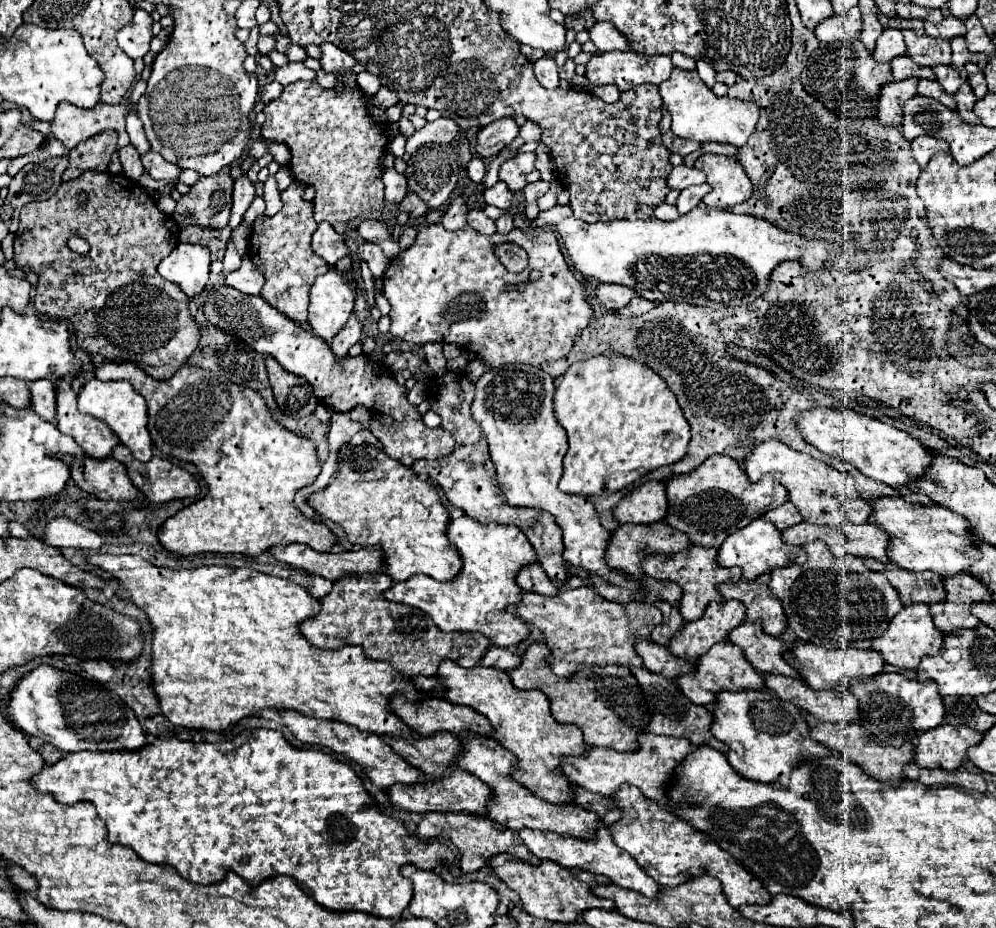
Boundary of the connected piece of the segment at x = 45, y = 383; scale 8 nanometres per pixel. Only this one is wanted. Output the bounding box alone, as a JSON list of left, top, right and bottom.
[29,380,53,420]

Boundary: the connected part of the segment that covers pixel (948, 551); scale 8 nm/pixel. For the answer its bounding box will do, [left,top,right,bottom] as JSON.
[871,496,977,576]

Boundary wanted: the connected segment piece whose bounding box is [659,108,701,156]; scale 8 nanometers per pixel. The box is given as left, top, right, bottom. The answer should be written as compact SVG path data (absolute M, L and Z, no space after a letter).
M667 108L661 110L661 138L663 138L663 144L669 152L677 152L681 156L687 156L691 154L693 150L699 150L701 148L701 142L693 142L693 140L685 140L685 138L679 138L671 132L671 118L669 118L669 112Z

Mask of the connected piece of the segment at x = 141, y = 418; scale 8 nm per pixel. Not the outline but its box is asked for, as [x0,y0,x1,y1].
[77,378,151,462]

